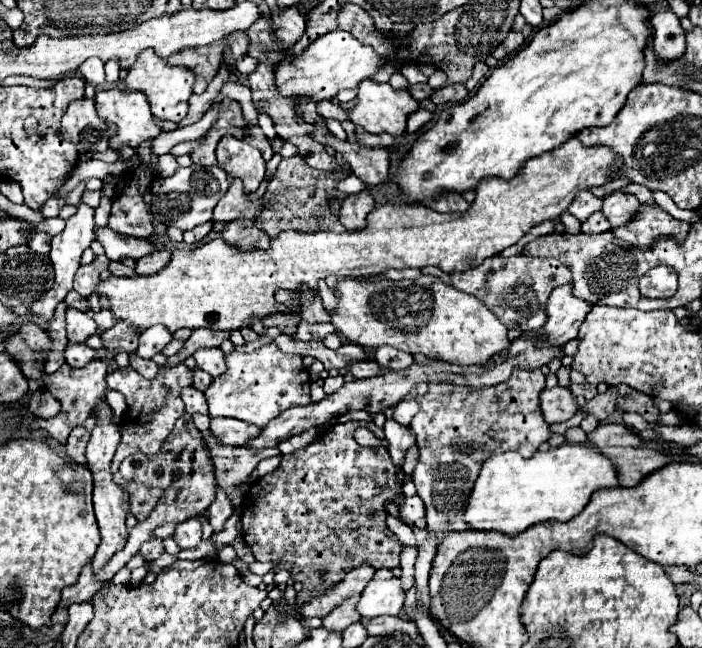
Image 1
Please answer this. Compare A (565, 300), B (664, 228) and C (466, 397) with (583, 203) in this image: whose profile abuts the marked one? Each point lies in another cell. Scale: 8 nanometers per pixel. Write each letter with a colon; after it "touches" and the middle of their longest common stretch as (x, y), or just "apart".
A: apart
B: apart
C: apart

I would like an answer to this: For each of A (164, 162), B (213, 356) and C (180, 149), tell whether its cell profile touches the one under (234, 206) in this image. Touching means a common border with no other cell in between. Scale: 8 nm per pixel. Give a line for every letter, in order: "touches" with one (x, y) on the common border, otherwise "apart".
A: apart
B: apart
C: apart

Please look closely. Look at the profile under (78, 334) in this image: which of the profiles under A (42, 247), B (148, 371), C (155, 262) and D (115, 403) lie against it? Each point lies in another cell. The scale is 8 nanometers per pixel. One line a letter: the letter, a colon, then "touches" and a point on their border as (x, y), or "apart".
A: apart
B: apart
C: apart
D: apart

